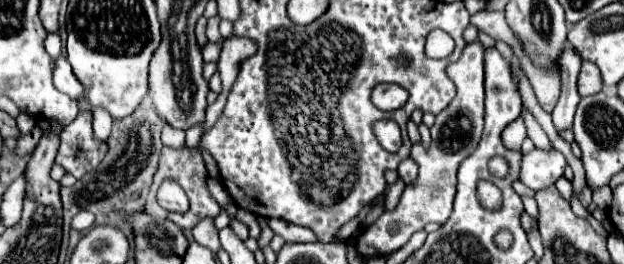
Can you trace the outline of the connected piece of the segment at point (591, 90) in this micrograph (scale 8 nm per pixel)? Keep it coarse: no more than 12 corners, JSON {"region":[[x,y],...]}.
{"region":[[584,61],[578,75],[580,97],[596,95],[602,89],[600,71]]}

